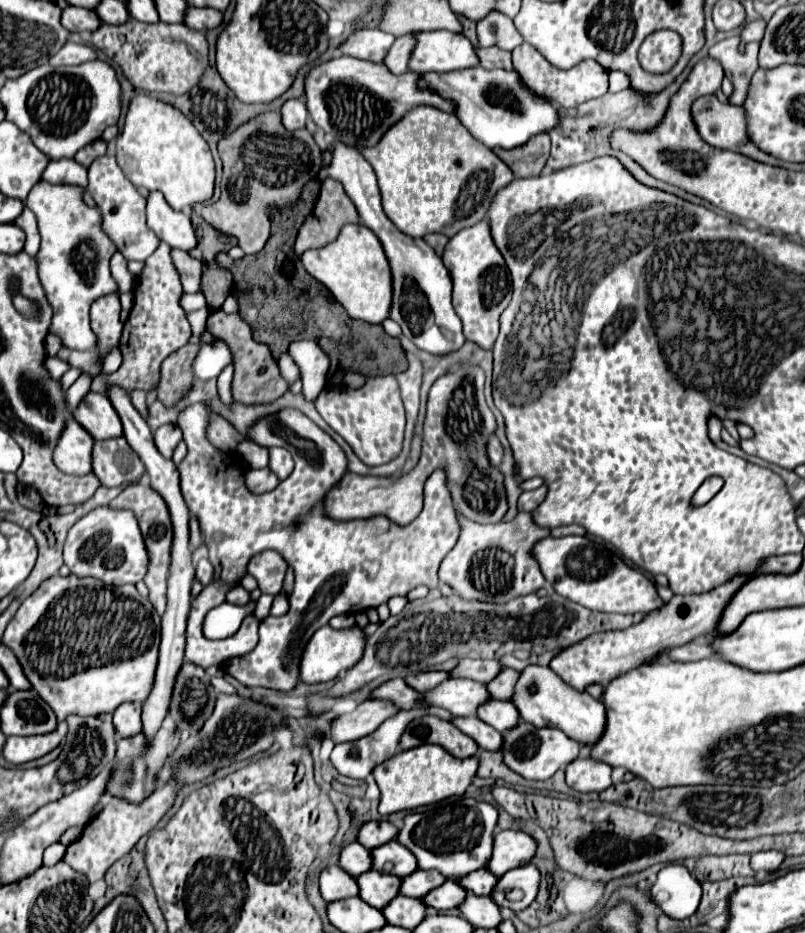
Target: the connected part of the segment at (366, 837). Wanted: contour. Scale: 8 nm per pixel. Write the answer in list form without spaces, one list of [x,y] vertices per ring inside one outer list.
[[[369,822],[359,830],[359,844],[373,850],[377,848],[377,844],[387,844],[389,840],[397,838],[397,832],[399,828],[395,828],[391,822]]]

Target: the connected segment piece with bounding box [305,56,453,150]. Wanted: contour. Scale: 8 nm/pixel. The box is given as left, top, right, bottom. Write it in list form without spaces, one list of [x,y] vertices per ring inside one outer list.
[[[351,56],[333,58],[313,68],[305,80],[305,98],[313,122],[331,140],[355,146],[357,150],[377,146],[381,136],[385,136],[385,132],[397,124],[397,120],[417,106],[435,106],[453,114],[453,104],[449,104],[449,100],[441,100],[441,96],[437,96],[437,92],[429,92],[429,88],[417,88],[415,72],[409,70],[401,76],[393,76],[385,64]]]

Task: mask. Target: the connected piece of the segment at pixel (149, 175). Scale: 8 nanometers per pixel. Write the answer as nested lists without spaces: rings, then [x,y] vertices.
[[[139,94],[131,100],[125,126],[117,138],[117,164],[137,188],[157,190],[173,210],[207,204],[215,188],[215,162],[209,144],[187,116],[171,104]]]

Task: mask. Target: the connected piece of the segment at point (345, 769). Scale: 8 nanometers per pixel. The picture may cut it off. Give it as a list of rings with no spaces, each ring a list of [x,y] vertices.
[[[417,708],[417,710],[413,710],[413,712],[405,712],[405,710],[399,710],[395,716],[391,716],[391,718],[387,718],[373,734],[369,734],[369,736],[363,736],[363,738],[359,738],[359,740],[355,740],[355,742],[347,742],[347,744],[337,744],[335,748],[333,748],[333,752],[331,752],[331,762],[333,762],[333,766],[337,768],[337,772],[339,774],[343,774],[343,776],[349,776],[349,778],[359,778],[359,780],[363,780],[363,778],[367,778],[369,774],[371,774],[371,770],[377,766],[377,764],[381,764],[381,762],[385,762],[387,758],[391,758],[393,754],[397,754],[401,748],[399,748],[399,740],[401,740],[401,736],[405,734],[405,728],[407,728],[407,724],[411,724],[413,722],[413,718],[421,718],[421,716],[427,716],[427,714],[431,714],[431,716],[439,716],[439,718],[445,718],[445,720],[449,720],[449,718],[453,718],[449,712],[445,712],[443,708],[425,708],[425,710],[421,710],[421,708]]]

